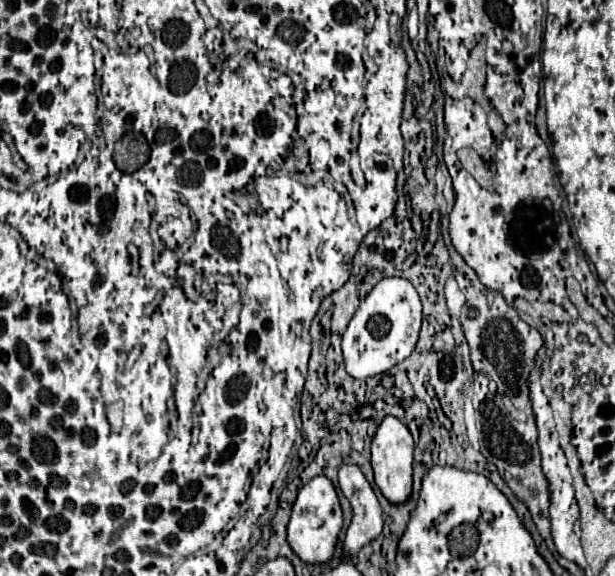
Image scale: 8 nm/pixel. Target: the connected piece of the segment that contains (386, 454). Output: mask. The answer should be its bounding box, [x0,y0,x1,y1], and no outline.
[372,416,414,504]

